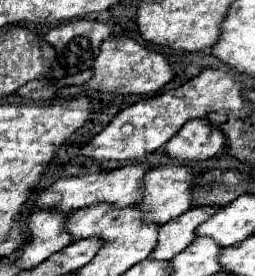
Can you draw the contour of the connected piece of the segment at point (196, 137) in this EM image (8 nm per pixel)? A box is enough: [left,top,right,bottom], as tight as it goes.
[164,120,224,164]

